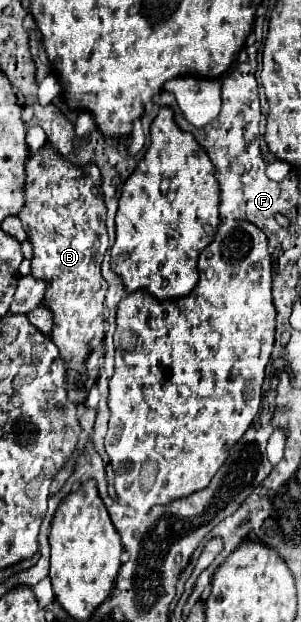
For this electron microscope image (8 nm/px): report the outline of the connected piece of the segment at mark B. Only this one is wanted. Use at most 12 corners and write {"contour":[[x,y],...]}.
{"contour":[[50,143],[18,213],[70,401],[104,355],[102,175]]}

